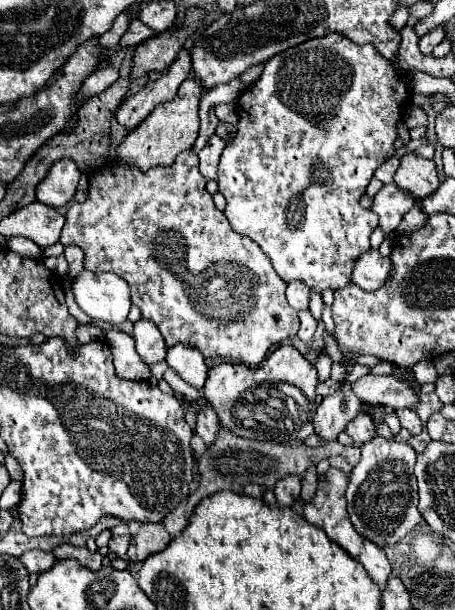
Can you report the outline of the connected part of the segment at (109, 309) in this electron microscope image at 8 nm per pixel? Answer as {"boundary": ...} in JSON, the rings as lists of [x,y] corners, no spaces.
{"boundary":[[[83,271],[73,283],[77,305],[93,321],[109,321],[121,325],[127,321],[131,309],[129,285],[115,273],[89,273]]]}

